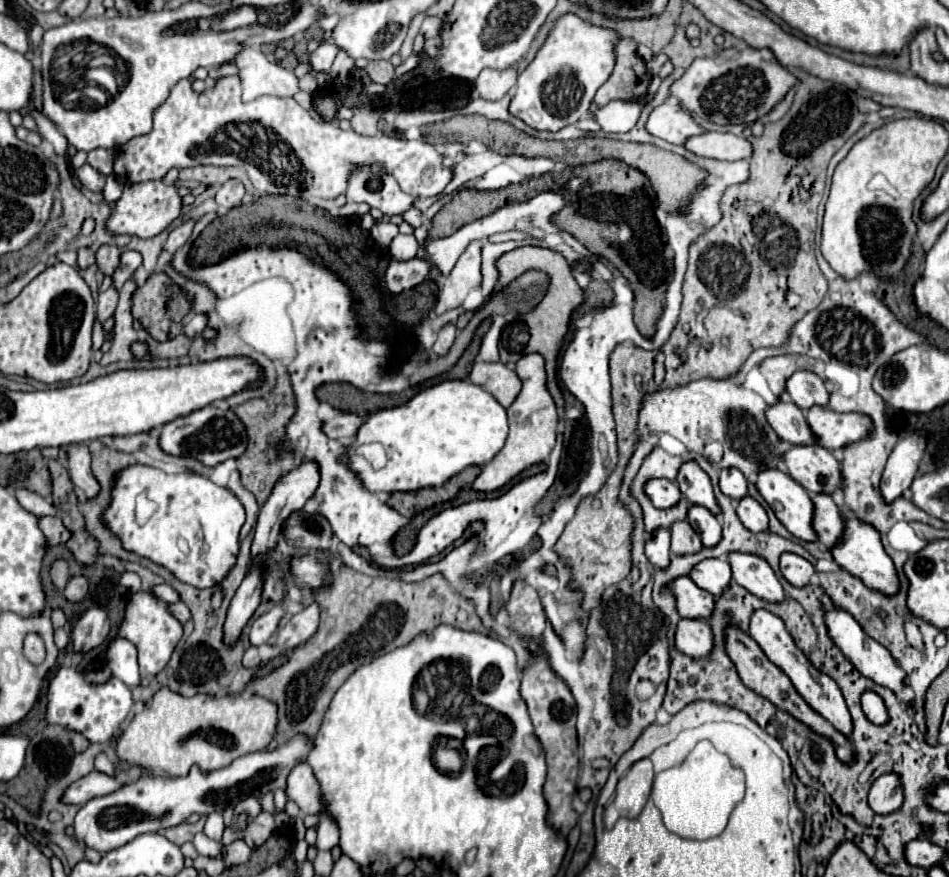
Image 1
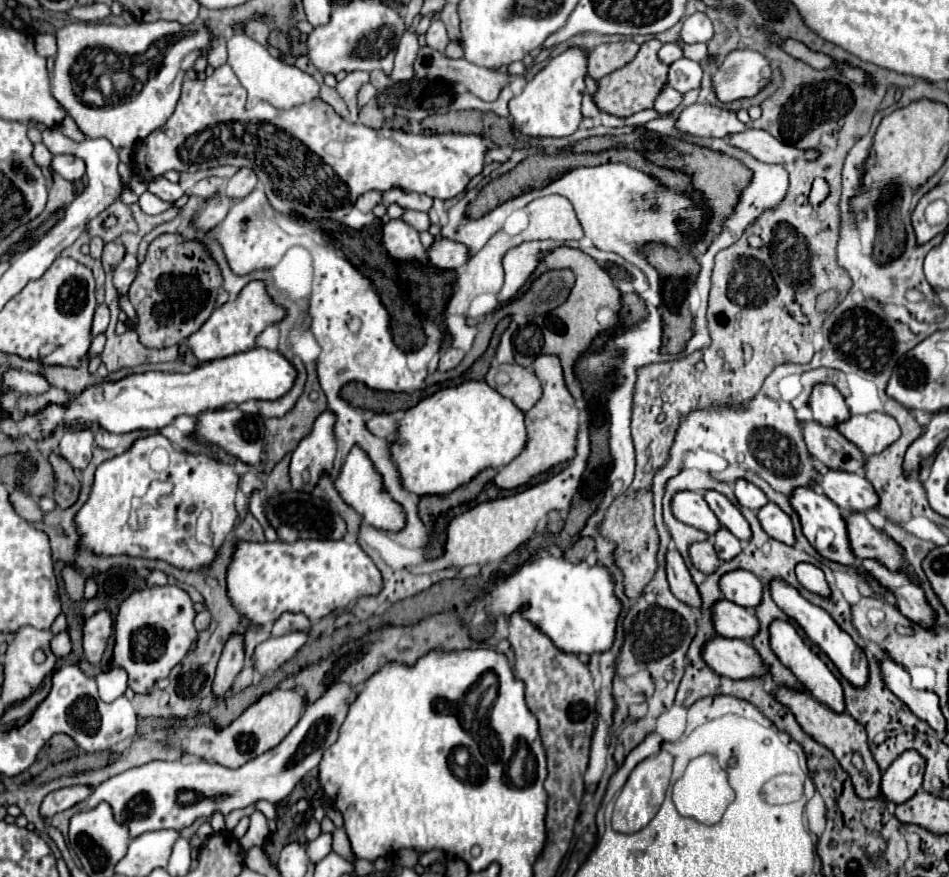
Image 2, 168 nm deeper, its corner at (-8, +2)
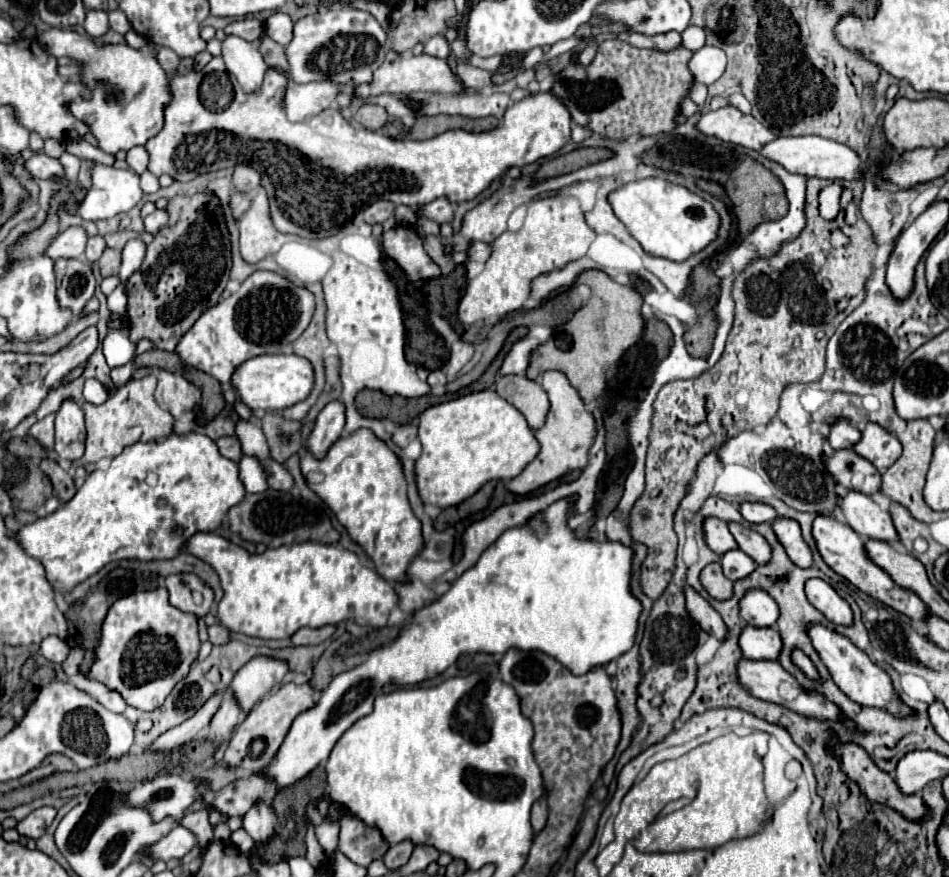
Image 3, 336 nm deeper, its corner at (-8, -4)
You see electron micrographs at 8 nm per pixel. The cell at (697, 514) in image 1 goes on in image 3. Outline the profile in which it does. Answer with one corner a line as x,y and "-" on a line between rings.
731,550
729,554
725,554
721,558
721,566
723,574
733,582
747,578
755,570
755,562
741,550

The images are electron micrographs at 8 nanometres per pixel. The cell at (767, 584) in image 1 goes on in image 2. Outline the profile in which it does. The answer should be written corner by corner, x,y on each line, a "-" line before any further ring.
773,578
769,582
769,590
771,590
771,598
775,600
775,604
789,616
793,618
803,630
805,634
811,638
811,642
815,642
831,660
833,664
839,668
839,672
853,684
853,686
865,686
865,680
867,680
867,660
861,656
861,660
855,662
855,652
857,652
857,646
855,642
851,640
851,636
847,632
843,632
835,620
819,606
811,604
809,600
805,600
793,586
789,586
785,580
781,578

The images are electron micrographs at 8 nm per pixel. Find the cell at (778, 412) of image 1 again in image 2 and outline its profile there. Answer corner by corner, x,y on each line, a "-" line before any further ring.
815,420
801,422
803,440
807,444
807,450
819,458
827,468
847,470
847,472
859,472
865,464
863,452
845,440
835,428
823,426

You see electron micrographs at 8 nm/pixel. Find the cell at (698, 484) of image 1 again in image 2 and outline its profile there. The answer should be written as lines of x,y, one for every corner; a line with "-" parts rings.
705,490
703,492
703,498
705,502
709,504
709,508
715,512
715,516
719,518
719,522
731,532
735,534
739,540
749,540
751,536
751,530
749,530
749,524
747,520
741,516
739,508
727,500
727,496
723,496
721,492
717,490

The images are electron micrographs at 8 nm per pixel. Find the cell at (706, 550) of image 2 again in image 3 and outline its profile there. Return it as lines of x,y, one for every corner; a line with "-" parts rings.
719,562
705,566
705,570
701,572
701,584
715,600
729,600
733,596
733,582
725,578

